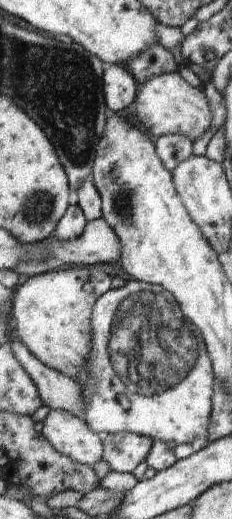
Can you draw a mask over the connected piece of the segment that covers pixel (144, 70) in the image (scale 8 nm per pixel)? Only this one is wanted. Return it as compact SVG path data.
M158 42L145 48L135 60L131 60L126 66L131 68L131 72L134 73L135 80L139 84L143 84L154 75L176 72L179 67L172 53Z

